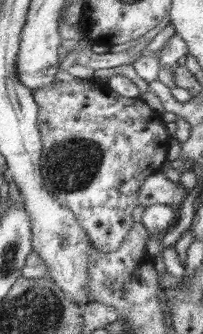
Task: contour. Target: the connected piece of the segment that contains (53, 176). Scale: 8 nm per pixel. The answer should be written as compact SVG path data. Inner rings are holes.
M64 82L61 90L53 88L52 83L44 84L41 88L36 88L32 91L35 102L38 104L38 130L42 139L42 155L40 165L42 166L41 174L43 186L47 192L57 197L61 203L67 205L75 214L79 224L87 231L88 237L97 250L101 252L115 252L119 246L123 244L129 229L133 226L133 217L131 213L137 206L140 205L139 197L137 196L139 188L143 181L152 174L157 174L162 171L164 163L167 161L167 154L170 144L170 135L167 132L166 123L161 119L161 115L152 110L141 97L127 98L113 92L108 84L83 84L83 82Z

